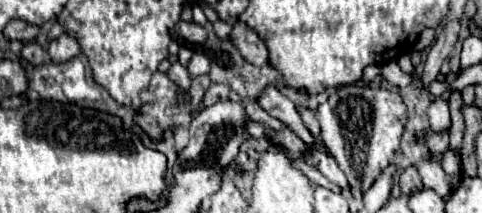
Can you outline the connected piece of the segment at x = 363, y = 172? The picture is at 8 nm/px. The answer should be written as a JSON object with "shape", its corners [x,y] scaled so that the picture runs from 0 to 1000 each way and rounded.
{"shape":[[[718,399],[697,418],[676,484],[660,493],[656,549],[668,596],[664,653],[701,756],[726,887],[734,906],[759,906],[830,700],[830,643],[842,577],[842,493],[830,446],[801,418],[772,427],[768,408]]]}

